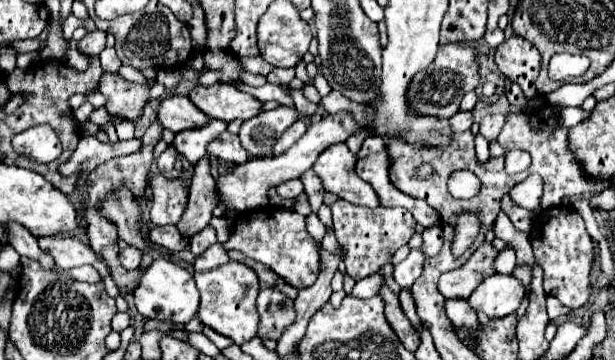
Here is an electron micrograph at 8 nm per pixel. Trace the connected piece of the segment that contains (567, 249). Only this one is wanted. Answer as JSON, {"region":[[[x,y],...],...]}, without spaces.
{"region":[[[557,206],[557,208],[537,212],[531,234],[535,234],[531,242],[535,258],[537,262],[541,262],[545,274],[543,280],[545,293],[549,296],[557,296],[571,310],[587,304],[591,294],[589,272],[595,258],[595,248],[585,228],[585,222],[577,214],[577,210],[573,206]]]}

